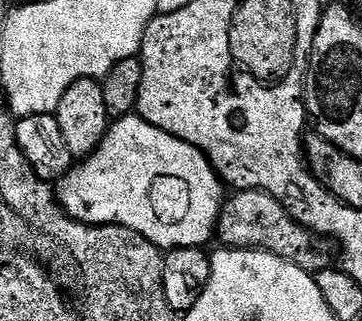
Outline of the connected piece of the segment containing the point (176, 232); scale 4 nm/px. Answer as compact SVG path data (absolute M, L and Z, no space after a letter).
M137 114L122 116L120 119L113 121L110 127L106 129L104 138L97 150L91 156L85 157L81 162L75 163L70 171L56 184L58 202L66 212L66 215L71 216L72 219L79 220L85 224L119 224L144 238L148 238L148 242L152 242L157 248L163 250L171 248L202 248L206 246L210 239L213 241L218 227L218 215L222 213L222 205L224 203L222 191L224 191L222 181L219 180L217 172L214 171L214 167L210 164L210 160L201 150L180 138L176 138L172 134L168 134L162 128L152 126Z

